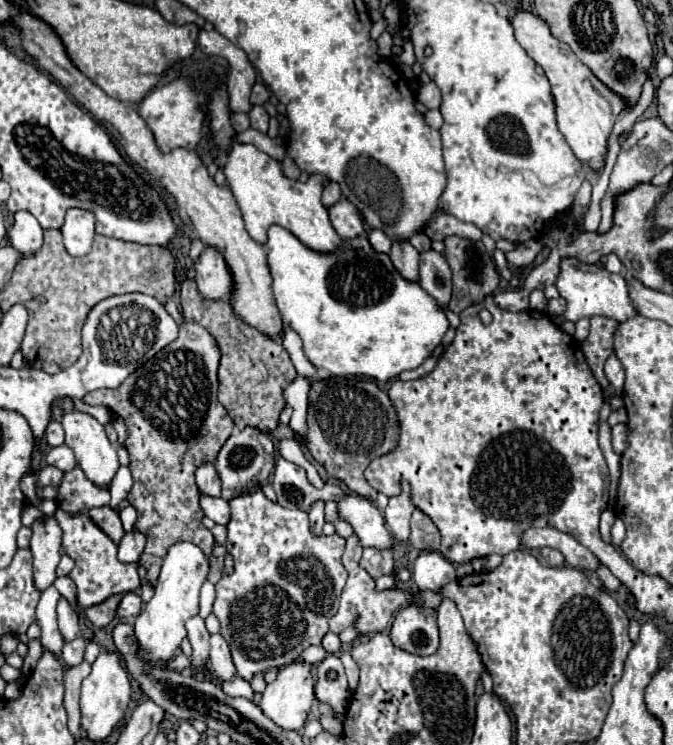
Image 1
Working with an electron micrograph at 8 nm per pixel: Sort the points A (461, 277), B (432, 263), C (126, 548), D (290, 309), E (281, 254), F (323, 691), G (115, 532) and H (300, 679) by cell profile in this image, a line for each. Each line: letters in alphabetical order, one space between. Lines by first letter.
A
B
C
D E
F
G
H

